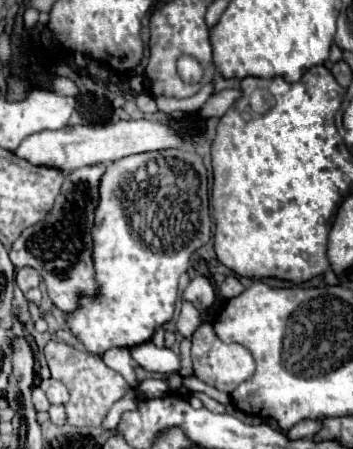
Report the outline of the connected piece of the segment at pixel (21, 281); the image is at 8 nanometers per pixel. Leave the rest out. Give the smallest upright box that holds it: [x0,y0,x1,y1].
[16,267,40,293]

